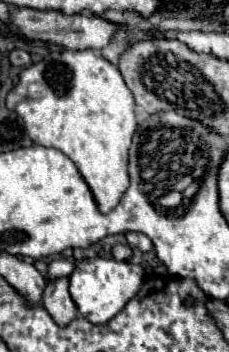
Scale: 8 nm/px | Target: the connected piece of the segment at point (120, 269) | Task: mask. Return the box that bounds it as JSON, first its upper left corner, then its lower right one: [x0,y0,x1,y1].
[69,257,145,325]

